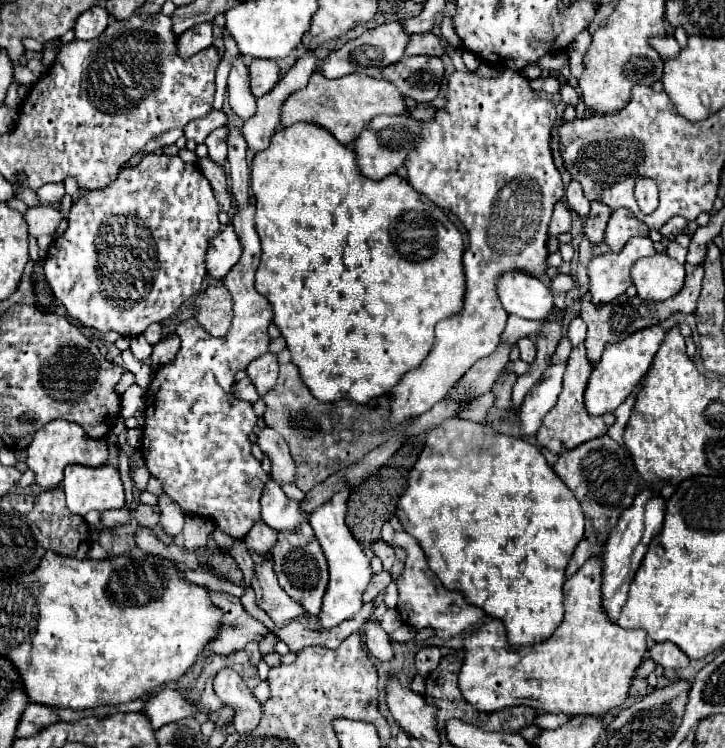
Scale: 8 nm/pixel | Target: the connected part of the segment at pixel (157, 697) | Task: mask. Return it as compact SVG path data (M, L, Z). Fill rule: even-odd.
M161 688L153 692L153 696L147 698L147 704L143 708L143 714L149 718L153 730L187 716L195 716L195 712L197 708L183 700L181 694L173 688Z

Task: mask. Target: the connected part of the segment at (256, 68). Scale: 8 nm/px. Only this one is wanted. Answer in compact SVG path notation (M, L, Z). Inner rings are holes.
M251 60L249 62L251 92L255 98L265 96L279 80L279 68L273 60Z

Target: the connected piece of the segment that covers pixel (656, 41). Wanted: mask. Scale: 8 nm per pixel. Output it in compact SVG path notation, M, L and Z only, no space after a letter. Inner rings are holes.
M667 32L665 36L655 36L655 38L651 38L651 44L653 44L653 48L655 48L663 58L673 58L673 56L679 54L679 44L677 44L677 40L673 38L671 32Z

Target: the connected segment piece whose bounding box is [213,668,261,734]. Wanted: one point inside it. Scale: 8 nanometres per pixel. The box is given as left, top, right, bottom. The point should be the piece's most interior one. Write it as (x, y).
(229, 686)

